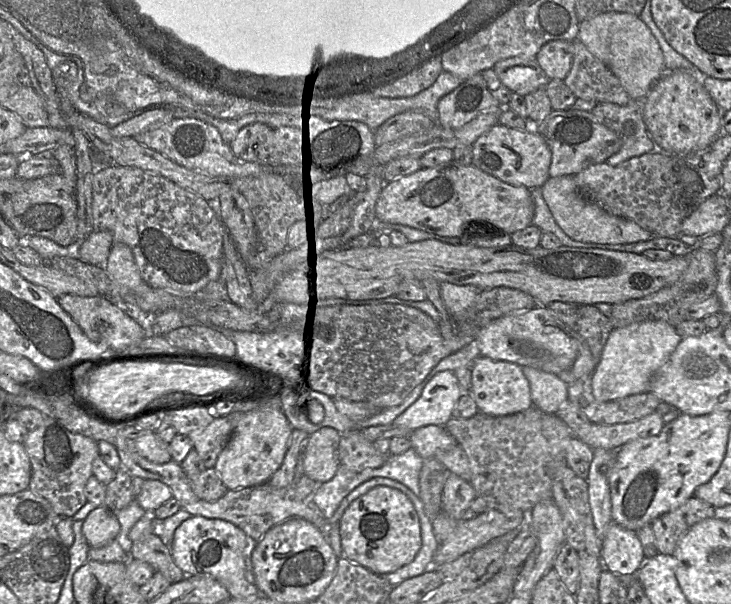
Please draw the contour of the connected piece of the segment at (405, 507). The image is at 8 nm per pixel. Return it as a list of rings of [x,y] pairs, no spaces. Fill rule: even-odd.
[[[376,486],[354,500],[342,515],[339,530],[342,555],[380,575],[410,563],[422,546],[420,519],[414,504],[404,493],[388,486]]]

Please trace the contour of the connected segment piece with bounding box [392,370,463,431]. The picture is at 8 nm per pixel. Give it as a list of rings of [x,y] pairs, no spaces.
[[[441,371],[426,384],[420,397],[392,423],[411,431],[430,425],[445,427],[462,393],[455,374]]]

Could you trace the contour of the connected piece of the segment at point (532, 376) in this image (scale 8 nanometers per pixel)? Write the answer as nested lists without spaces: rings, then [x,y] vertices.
[[[524,366],[522,371],[530,385],[533,406],[554,414],[568,400],[567,384],[558,376],[532,367]]]

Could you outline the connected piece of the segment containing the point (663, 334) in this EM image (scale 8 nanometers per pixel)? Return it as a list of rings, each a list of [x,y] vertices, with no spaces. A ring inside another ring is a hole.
[[[649,321],[615,328],[604,345],[592,374],[592,394],[599,402],[608,402],[649,392],[654,374],[667,362],[682,337],[664,321]]]

